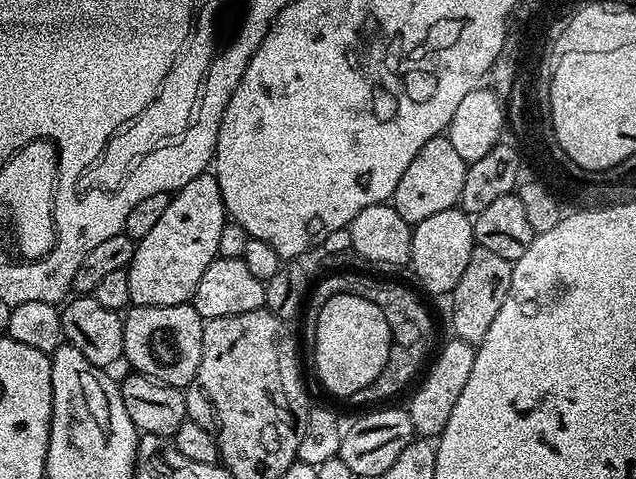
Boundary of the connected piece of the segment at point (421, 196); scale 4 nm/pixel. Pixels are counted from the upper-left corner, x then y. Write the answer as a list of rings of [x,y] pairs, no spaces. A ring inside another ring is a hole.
[[[439,136],[428,140],[420,152],[416,152],[416,160],[408,164],[404,176],[400,176],[400,184],[396,184],[396,192],[392,205],[405,222],[411,224],[420,220],[428,220],[435,212],[453,210],[460,200],[460,188],[464,188],[464,176],[467,163],[460,160],[456,148],[452,148],[449,137]]]

